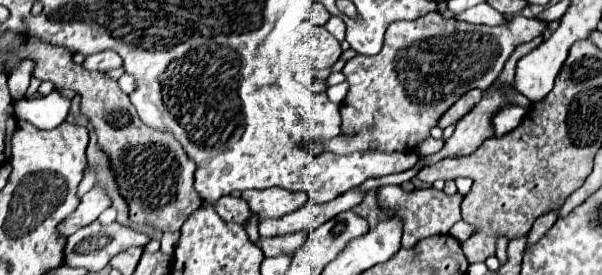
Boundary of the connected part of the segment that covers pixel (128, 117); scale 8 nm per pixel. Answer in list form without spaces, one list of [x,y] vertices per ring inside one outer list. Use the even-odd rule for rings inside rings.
[[[28,39],[18,55],[36,61],[34,77],[40,81],[52,81],[56,89],[74,89],[80,93],[80,113],[94,127],[98,147],[110,159],[110,169],[114,173],[116,185],[130,209],[130,221],[150,225],[162,233],[176,233],[186,217],[200,205],[200,199],[192,187],[196,165],[186,155],[182,145],[170,133],[152,131],[146,127],[138,119],[128,97],[118,89],[116,81],[102,73],[90,73],[82,65],[76,65],[68,49],[50,47],[40,41]]]

